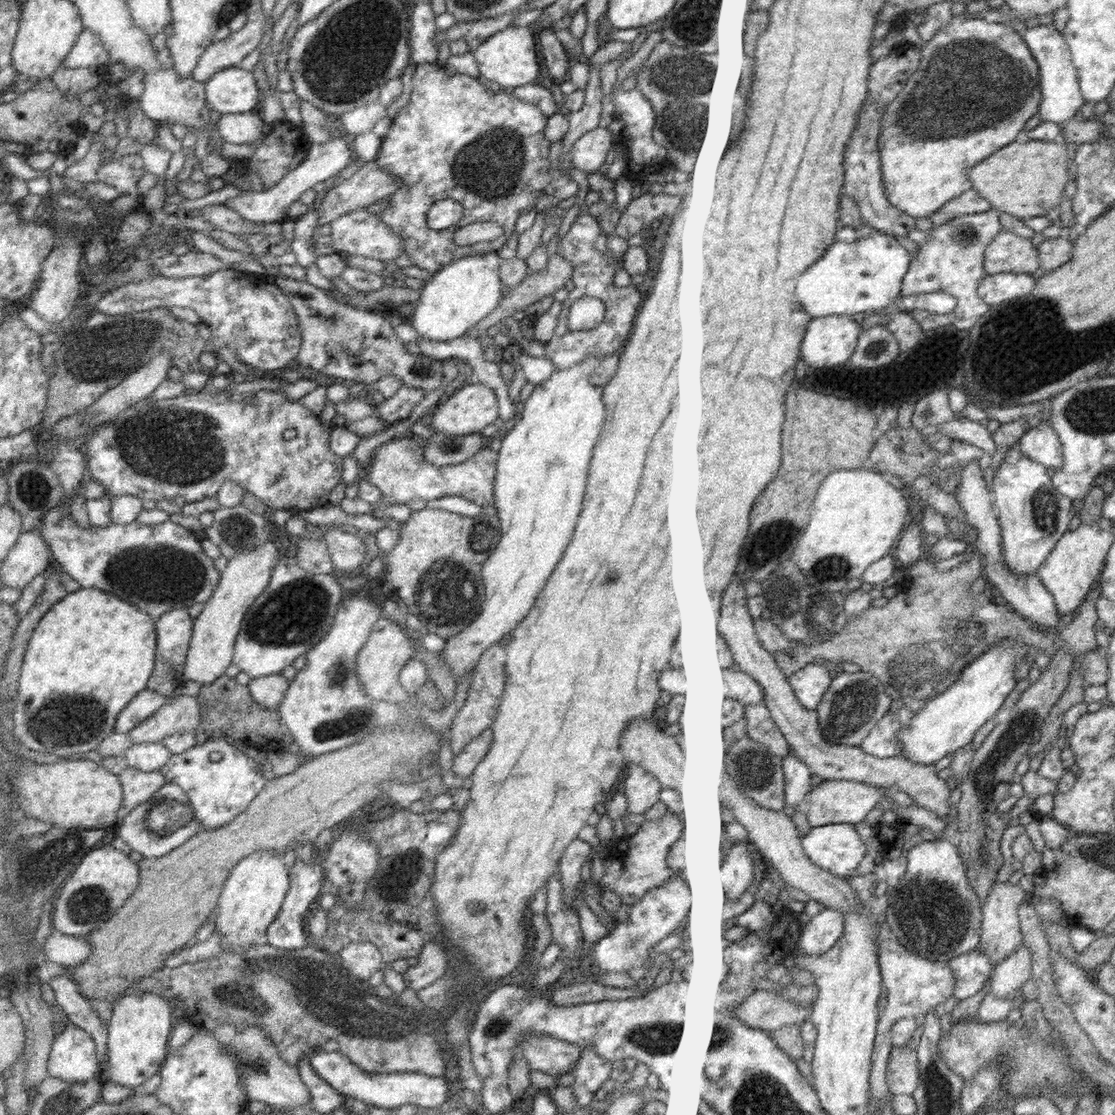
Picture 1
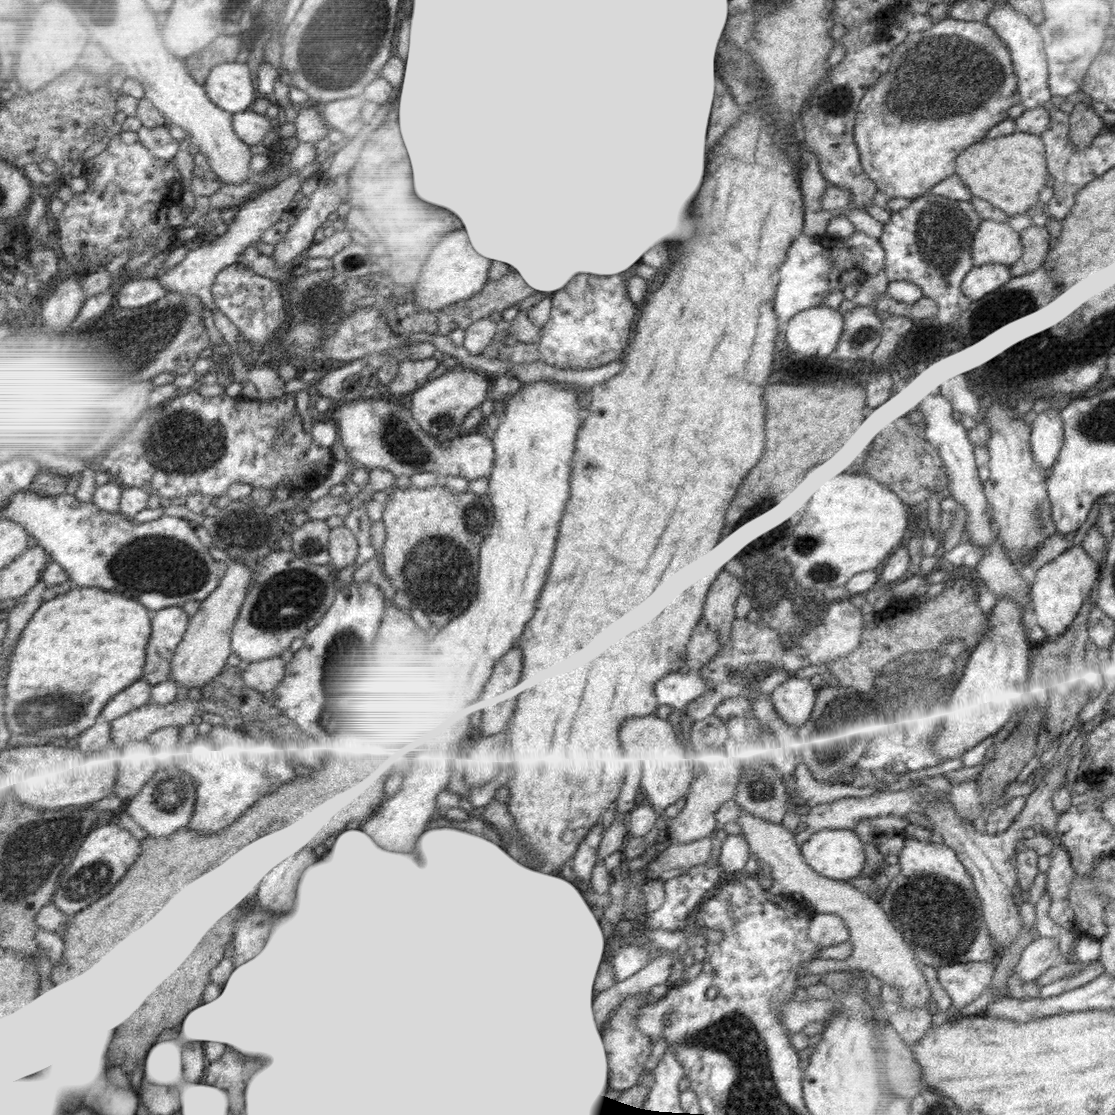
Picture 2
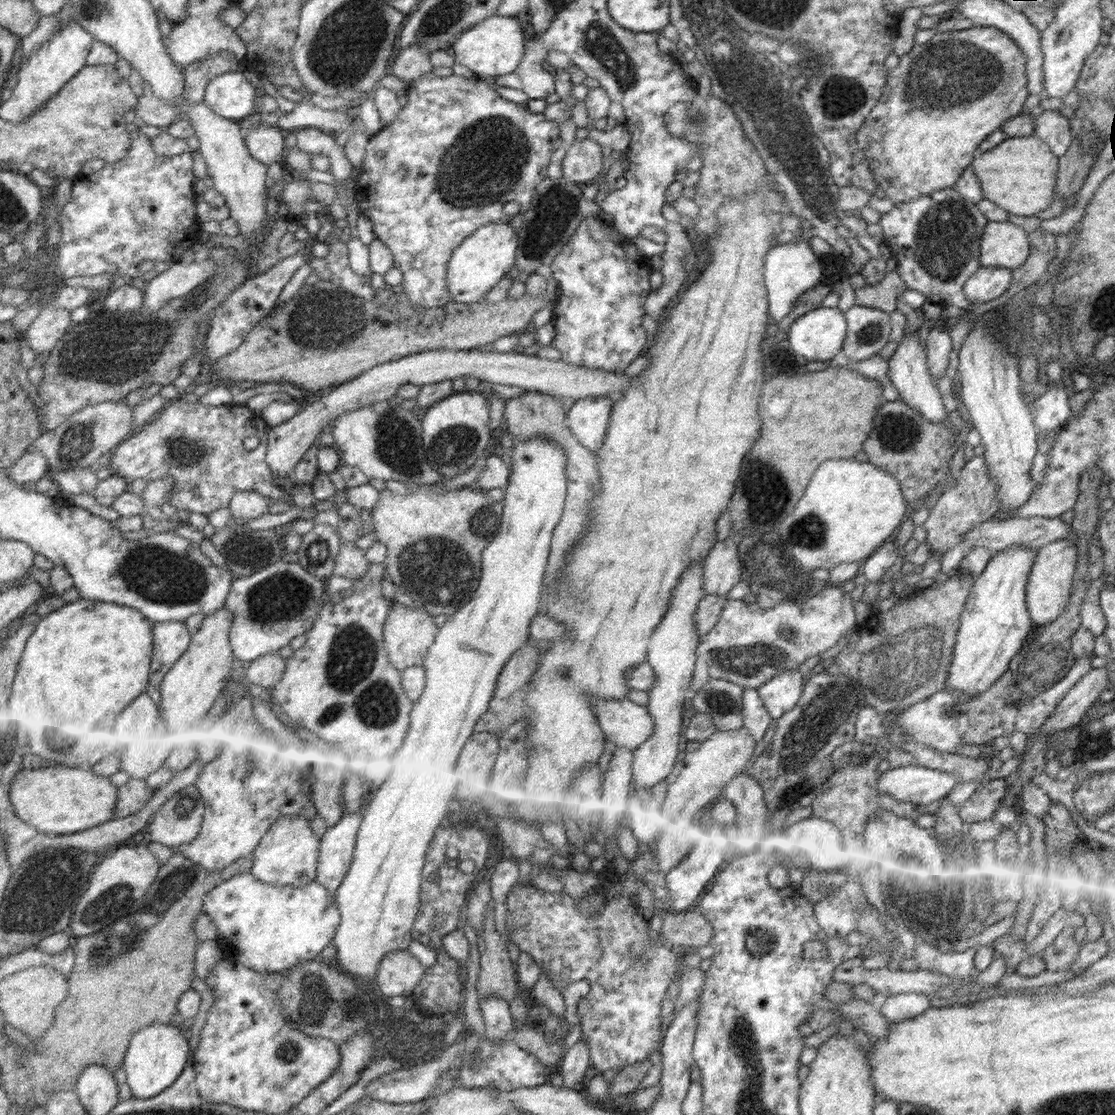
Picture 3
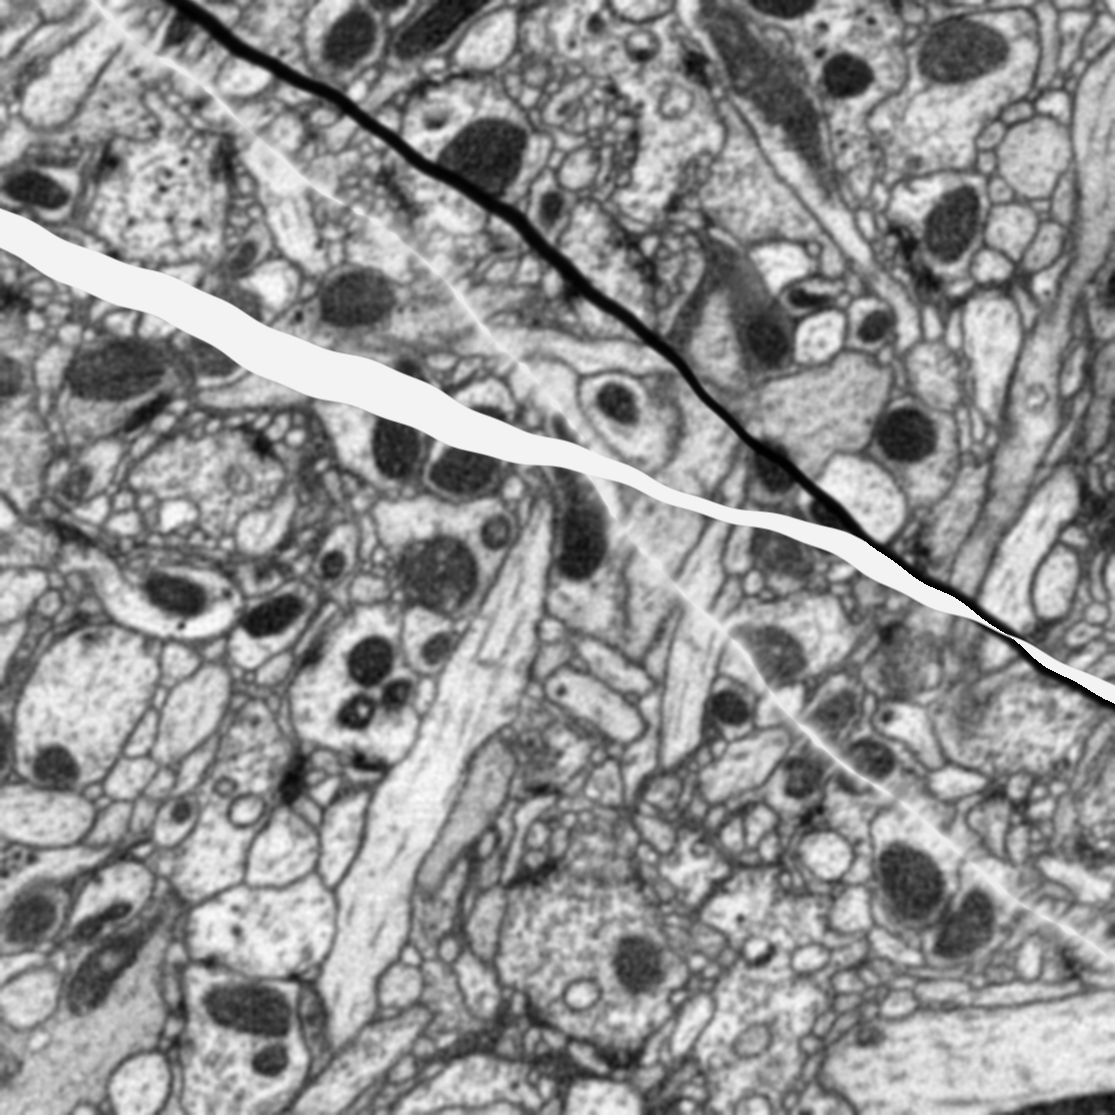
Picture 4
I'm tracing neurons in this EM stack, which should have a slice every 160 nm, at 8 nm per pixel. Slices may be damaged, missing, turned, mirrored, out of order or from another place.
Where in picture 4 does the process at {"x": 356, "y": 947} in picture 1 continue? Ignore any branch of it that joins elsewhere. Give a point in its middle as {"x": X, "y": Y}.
{"x": 401, "y": 986}

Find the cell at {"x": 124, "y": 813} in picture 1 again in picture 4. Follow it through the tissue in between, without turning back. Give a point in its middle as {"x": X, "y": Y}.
{"x": 113, "y": 826}

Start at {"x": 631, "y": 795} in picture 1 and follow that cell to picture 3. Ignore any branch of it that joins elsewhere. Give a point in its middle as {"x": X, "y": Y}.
{"x": 671, "y": 651}

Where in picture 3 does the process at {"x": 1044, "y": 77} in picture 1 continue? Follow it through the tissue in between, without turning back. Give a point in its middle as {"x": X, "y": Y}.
{"x": 982, "y": 12}

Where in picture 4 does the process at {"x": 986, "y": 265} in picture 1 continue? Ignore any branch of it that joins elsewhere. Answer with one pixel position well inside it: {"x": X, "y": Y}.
{"x": 1011, "y": 227}

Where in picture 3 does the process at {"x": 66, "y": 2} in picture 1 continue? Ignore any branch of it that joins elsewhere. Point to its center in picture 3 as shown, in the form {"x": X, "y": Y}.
{"x": 66, "y": 55}

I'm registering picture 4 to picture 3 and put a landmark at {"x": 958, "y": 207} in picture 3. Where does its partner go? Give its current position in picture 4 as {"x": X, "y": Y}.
{"x": 964, "y": 193}

